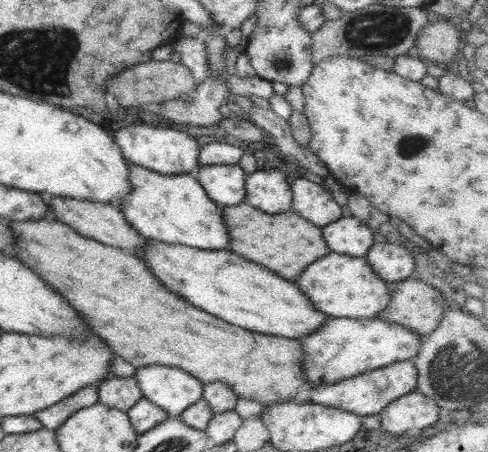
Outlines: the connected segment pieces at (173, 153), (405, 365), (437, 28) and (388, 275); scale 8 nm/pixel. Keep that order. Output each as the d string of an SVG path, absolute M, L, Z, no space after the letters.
M142 121L134 122L132 126L126 126L114 132L114 140L120 145L122 154L129 164L136 164L163 175L193 174L199 166L198 142L188 133L172 129L170 125Z
M402 360L370 372L354 375L349 379L318 385L310 391L308 401L314 402L314 404L322 404L322 406L342 408L342 410L353 412L361 417L370 416L370 414L378 414L384 410L392 400L414 391L417 387L417 376L418 369L414 366L414 362L412 360Z
M442 19L423 29L414 50L419 51L421 58L427 62L448 63L460 52L460 43L460 33L456 28L448 26L447 19Z
M378 239L364 257L374 273L387 283L403 281L415 274L413 254L401 244Z

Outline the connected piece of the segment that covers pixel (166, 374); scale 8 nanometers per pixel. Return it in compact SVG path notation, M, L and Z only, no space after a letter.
M152 364L136 367L134 378L142 396L169 415L182 414L203 398L203 383L182 368Z

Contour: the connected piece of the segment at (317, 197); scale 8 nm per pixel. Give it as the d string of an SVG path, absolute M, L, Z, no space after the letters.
M301 176L292 182L291 190L291 210L311 223L323 227L342 217L342 207L322 185Z

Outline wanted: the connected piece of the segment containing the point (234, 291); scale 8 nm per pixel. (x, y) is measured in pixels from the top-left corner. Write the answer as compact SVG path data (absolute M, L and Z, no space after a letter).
M152 239L146 243L140 256L152 275L194 307L227 323L262 334L300 339L316 332L331 318L312 305L294 280L278 276L232 251L204 251Z

